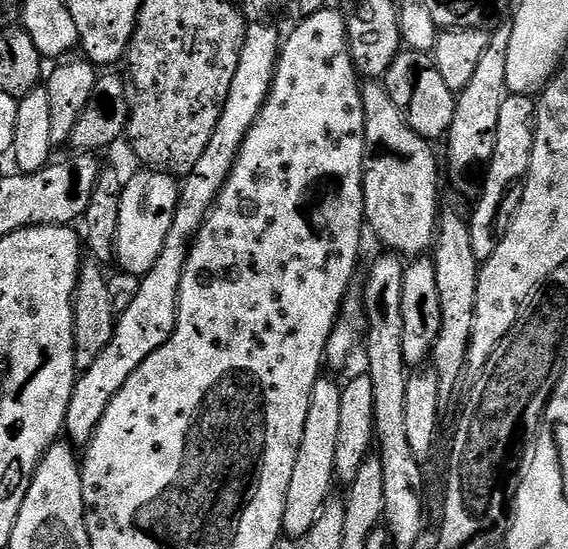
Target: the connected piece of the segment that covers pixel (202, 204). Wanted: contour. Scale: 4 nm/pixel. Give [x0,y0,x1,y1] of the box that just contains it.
[64,21,283,447]

